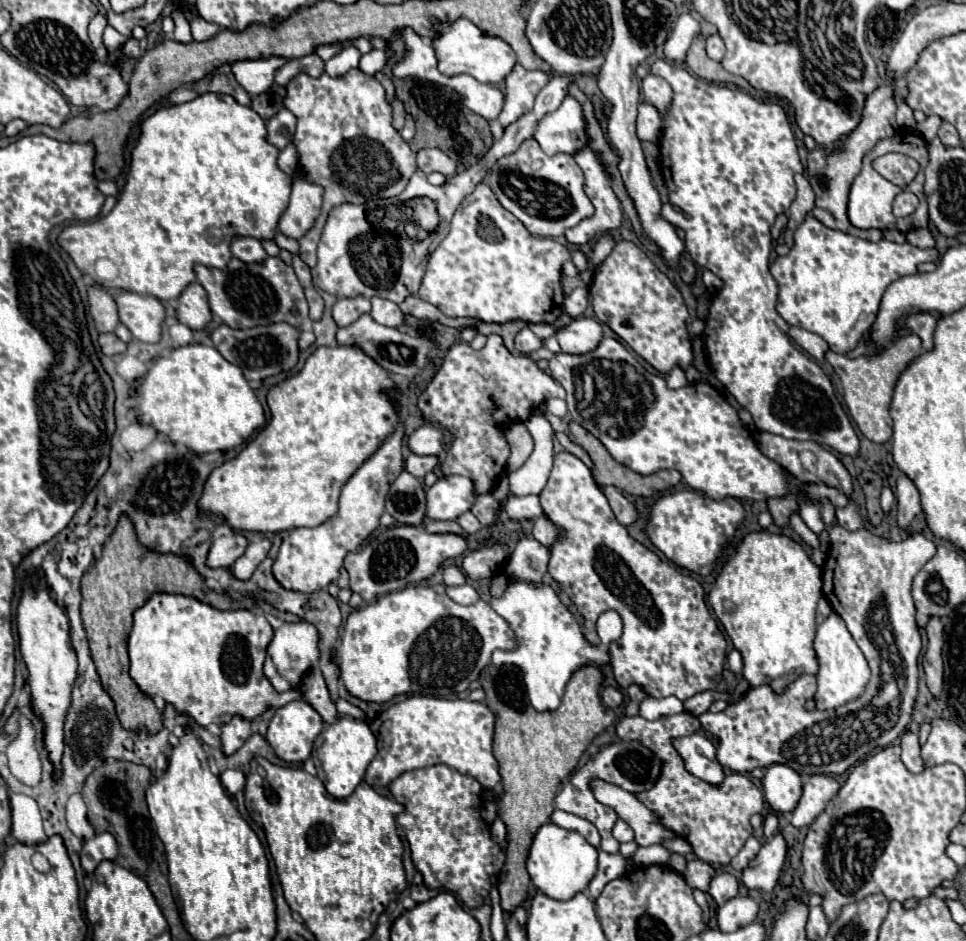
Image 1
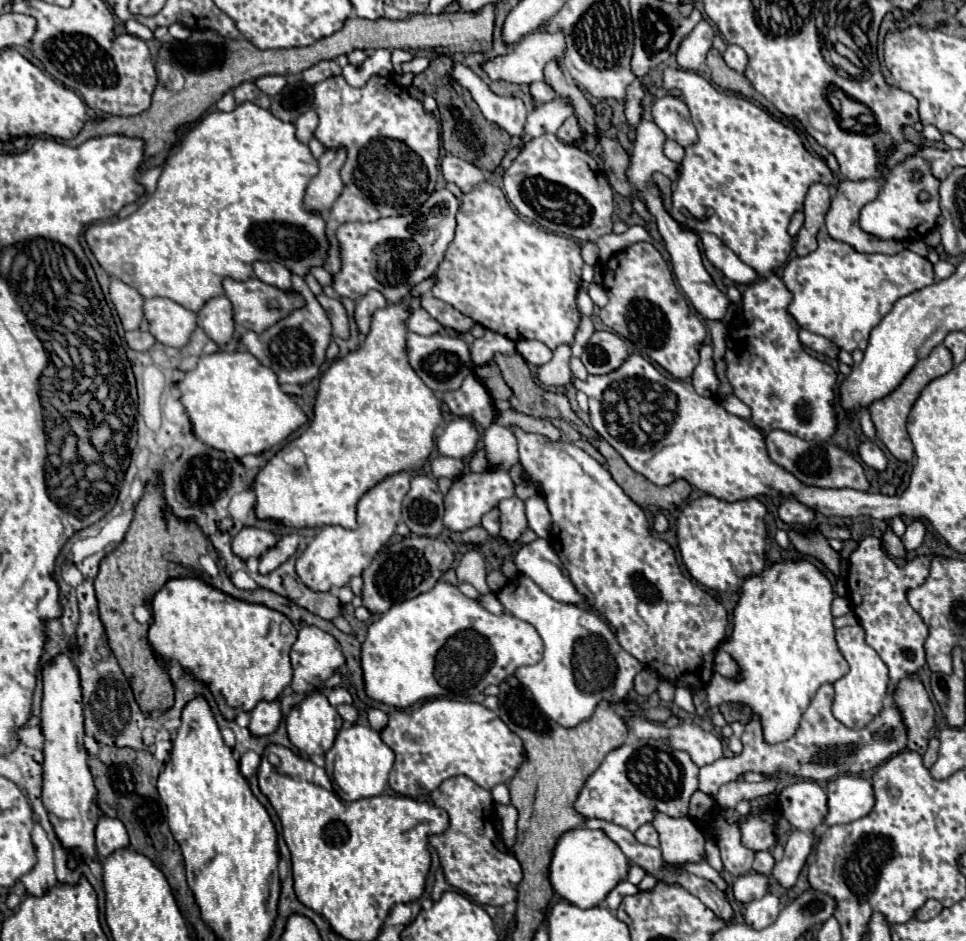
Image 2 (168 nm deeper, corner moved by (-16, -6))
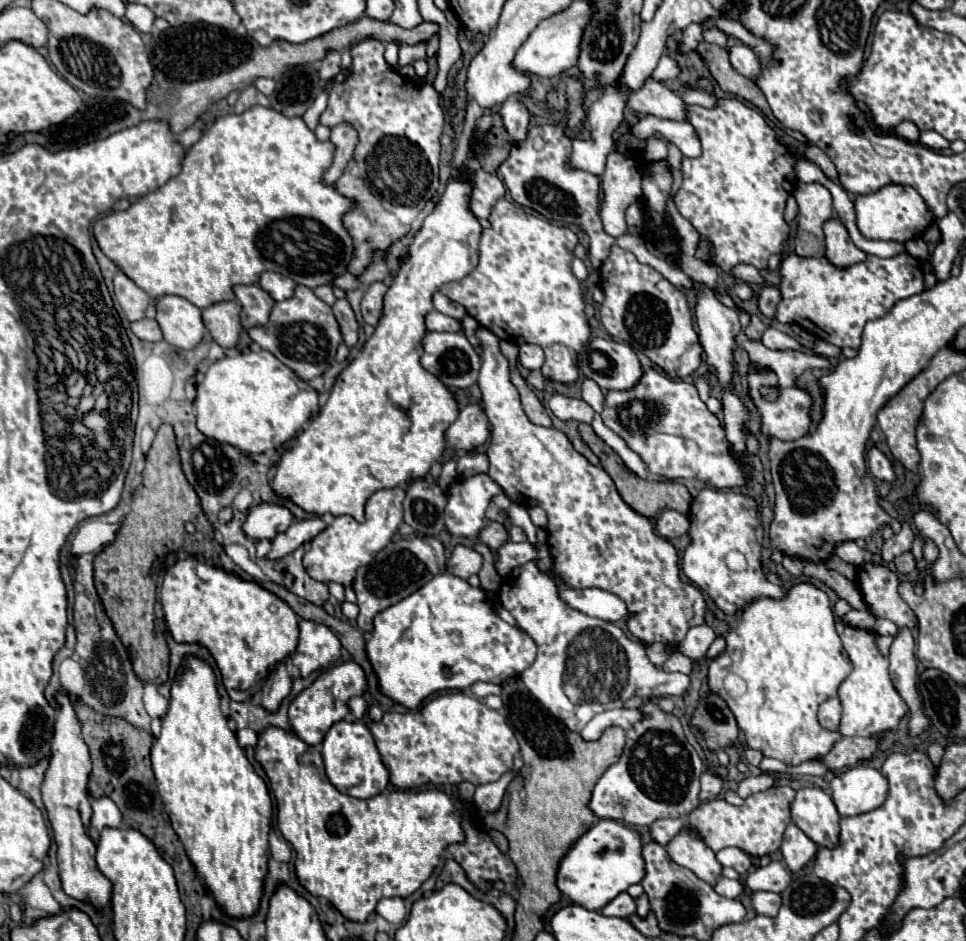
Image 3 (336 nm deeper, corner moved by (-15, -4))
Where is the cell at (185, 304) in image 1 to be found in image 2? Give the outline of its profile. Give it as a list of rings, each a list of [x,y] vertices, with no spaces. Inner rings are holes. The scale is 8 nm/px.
[[[216,296],[208,300],[198,312],[198,324],[218,346],[228,344],[234,334],[232,302],[226,296]]]

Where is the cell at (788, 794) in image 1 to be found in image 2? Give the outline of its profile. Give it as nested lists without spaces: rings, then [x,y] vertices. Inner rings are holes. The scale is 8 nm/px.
[[[796,782],[778,794],[778,808],[792,828],[812,834],[828,812],[826,792],[816,782]]]

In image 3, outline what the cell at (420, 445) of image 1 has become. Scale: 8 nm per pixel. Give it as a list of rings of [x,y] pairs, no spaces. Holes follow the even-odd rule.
[[[469,404],[465,406],[457,420],[447,428],[447,442],[455,448],[461,448],[461,450],[477,450],[479,446],[485,444],[487,436],[489,436],[489,422],[487,422],[487,416],[485,412],[475,406],[475,404]]]

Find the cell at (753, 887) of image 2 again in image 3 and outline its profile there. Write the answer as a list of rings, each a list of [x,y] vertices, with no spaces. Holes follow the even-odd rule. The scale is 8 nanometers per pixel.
[[[771,862],[769,866],[759,866],[745,878],[745,888],[751,892],[777,892],[781,894],[791,882],[791,872],[781,862]]]

